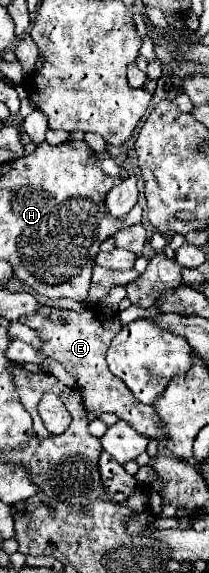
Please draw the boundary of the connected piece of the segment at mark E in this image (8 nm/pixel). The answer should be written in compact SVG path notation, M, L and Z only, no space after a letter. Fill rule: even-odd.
M61 310L61 314L64 317L63 322L53 322L43 314L23 316L21 322L27 324L29 328L33 328L41 338L45 338L45 346L41 348L41 352L45 356L61 362L77 378L77 384L83 388L81 396L83 396L83 406L87 412L91 412L91 410L95 410L99 414L113 412L121 420L129 422L135 430L139 430L139 434L149 436L165 446L167 444L167 430L163 426L163 420L155 412L155 408L135 400L133 394L123 384L123 380L115 378L107 368L105 352L109 350L109 344L115 338L115 334L119 334L119 330L121 330L119 318L117 316L103 318L103 324L101 324L95 318L93 310L85 310L81 314L77 314L74 310Z

